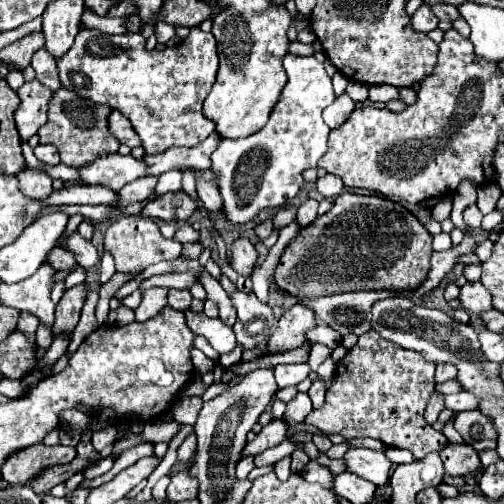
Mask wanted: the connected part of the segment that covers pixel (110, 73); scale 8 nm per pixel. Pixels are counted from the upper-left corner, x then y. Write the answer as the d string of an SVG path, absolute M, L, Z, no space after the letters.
M194 26L190 30L190 36L178 46L166 50L146 50L142 34L112 36L100 30L80 30L74 46L60 58L58 72L64 88L92 102L102 102L114 110L120 110L132 122L146 154L160 154L172 146L192 148L204 142L204 138L208 138L216 130L216 122L204 118L202 110L202 102L208 96L218 74L216 40L210 32L202 32L198 26Z

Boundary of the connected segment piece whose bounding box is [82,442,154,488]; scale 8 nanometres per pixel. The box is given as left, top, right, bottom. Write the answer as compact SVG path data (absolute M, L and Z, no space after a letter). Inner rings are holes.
M146 442L141 443L137 446L134 446L130 449L123 451L116 459L114 466L104 475L97 477L93 480L85 479L82 484L86 487L98 487L103 483L109 482L112 480L115 475L119 474L125 468L133 465L138 460L142 459L145 456L150 456L154 453L153 444Z

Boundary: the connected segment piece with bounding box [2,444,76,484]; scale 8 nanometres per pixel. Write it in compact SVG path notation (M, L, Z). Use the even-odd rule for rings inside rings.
M36 444L26 450L20 450L18 454L12 454L2 466L2 478L10 484L28 484L28 480L32 480L42 468L54 464L68 464L74 460L74 456L74 446L60 444L48 448L44 444Z

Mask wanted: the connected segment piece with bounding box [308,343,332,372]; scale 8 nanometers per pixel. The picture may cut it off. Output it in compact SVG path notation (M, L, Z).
M313 344L308 360L308 364L312 368L312 371L316 372L319 366L326 360L328 356L331 355L331 353L332 350L323 344Z

